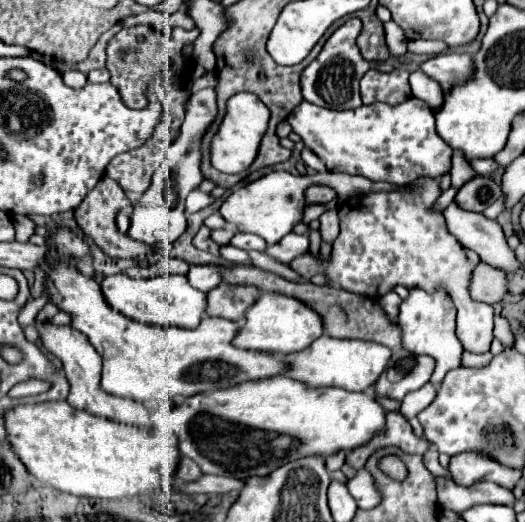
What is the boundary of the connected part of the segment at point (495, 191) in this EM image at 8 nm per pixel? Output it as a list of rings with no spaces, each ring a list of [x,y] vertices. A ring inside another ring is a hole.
[[[476,176],[458,190],[456,204],[464,210],[470,210],[470,212],[482,212],[494,200],[498,200],[500,194],[502,194],[502,188],[492,178]]]

